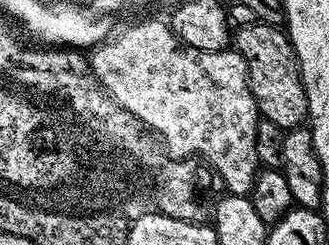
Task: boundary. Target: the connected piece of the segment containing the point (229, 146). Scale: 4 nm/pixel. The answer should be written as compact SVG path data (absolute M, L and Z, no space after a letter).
M139 21L128 27L124 33L112 36L90 50L90 71L99 81L101 88L127 112L148 126L159 131L162 142L171 140L166 148L183 154L196 148L207 154L208 166L219 172L221 180L227 184L226 192L231 195L247 195L252 192L261 162L255 146L261 114L259 104L251 93L247 81L247 64L241 54L228 47L214 53L201 51L197 47L184 45L163 21Z

